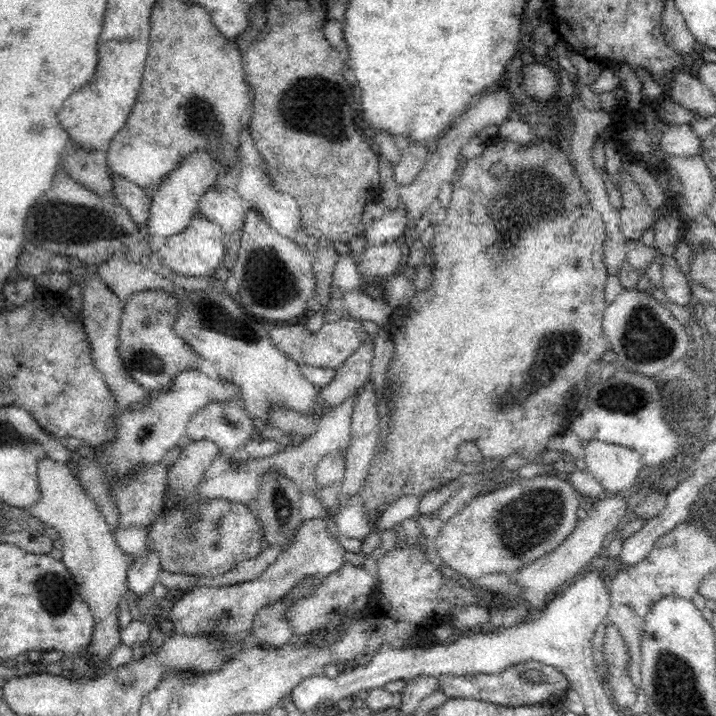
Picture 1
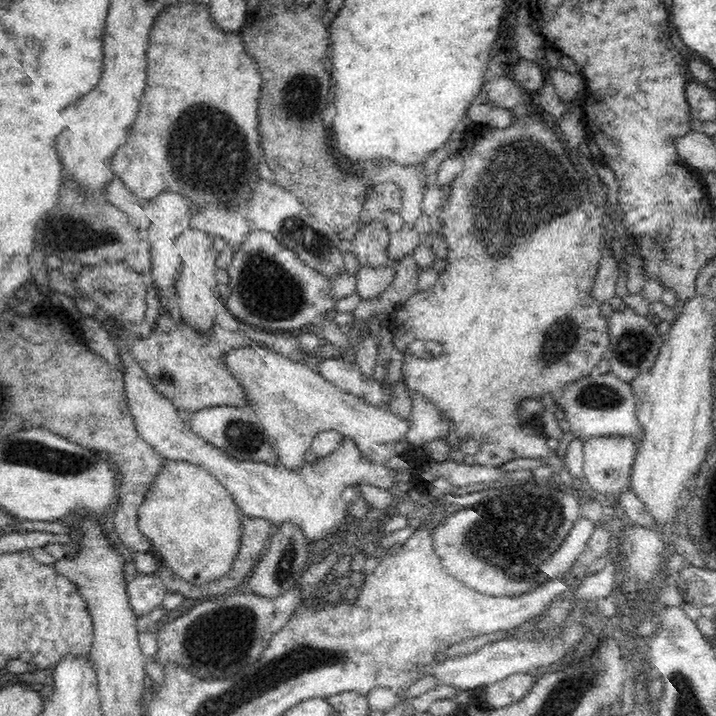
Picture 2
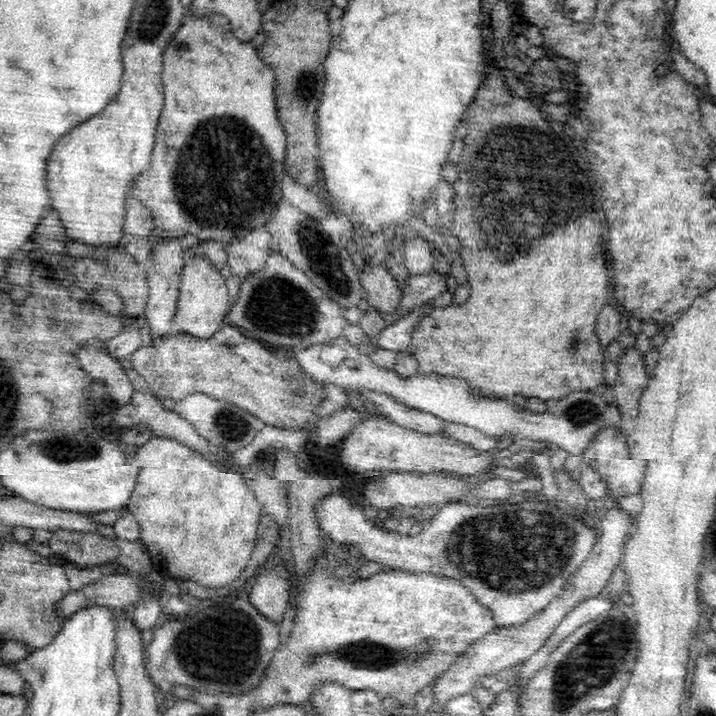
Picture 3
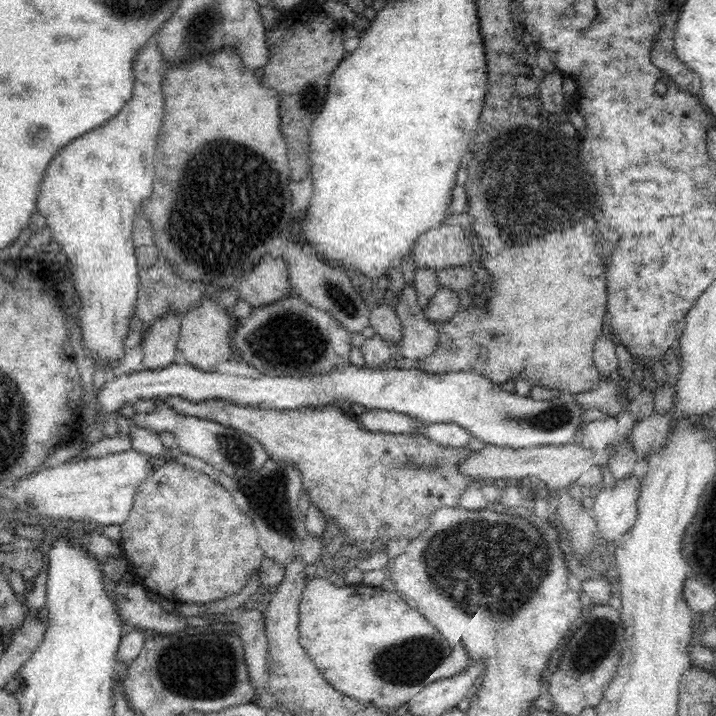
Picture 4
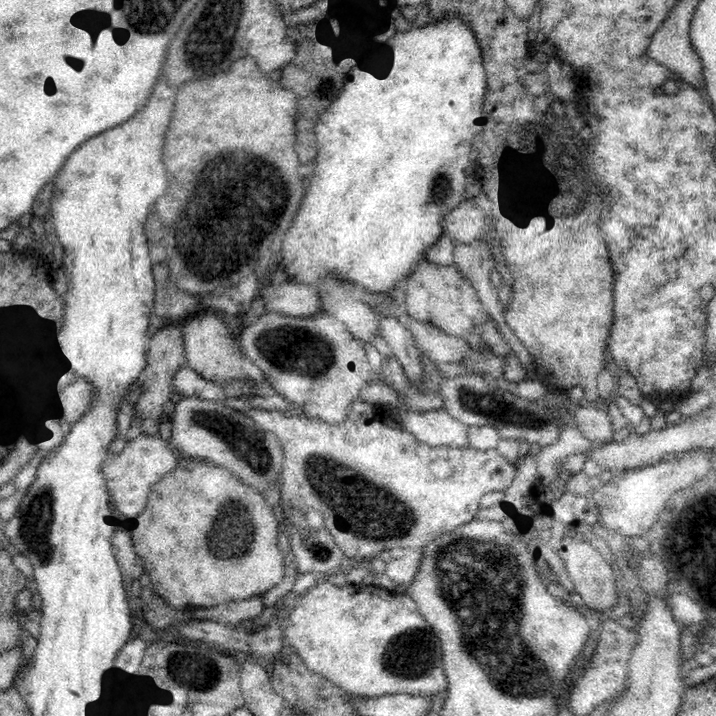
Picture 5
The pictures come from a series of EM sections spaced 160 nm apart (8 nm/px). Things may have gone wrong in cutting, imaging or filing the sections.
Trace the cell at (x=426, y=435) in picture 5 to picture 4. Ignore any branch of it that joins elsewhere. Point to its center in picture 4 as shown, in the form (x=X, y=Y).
(x=386, y=422)

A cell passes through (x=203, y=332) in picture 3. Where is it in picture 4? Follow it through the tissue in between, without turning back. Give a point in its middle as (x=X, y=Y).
(x=206, y=338)

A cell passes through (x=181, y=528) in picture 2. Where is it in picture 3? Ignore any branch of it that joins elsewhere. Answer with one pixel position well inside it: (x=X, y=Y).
(x=195, y=517)

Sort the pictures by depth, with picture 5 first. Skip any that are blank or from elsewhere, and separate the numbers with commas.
5, 4, 3, 2, 1

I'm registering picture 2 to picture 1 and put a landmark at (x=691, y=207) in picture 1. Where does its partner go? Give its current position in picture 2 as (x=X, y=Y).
(x=684, y=201)

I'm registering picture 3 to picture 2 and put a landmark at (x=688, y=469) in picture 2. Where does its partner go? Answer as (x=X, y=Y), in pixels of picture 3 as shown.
(x=705, y=480)

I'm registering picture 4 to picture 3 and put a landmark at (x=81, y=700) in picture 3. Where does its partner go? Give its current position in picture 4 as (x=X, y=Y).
(x=67, y=713)

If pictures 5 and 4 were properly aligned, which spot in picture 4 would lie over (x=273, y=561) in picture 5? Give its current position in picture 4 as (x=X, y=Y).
(x=270, y=569)

